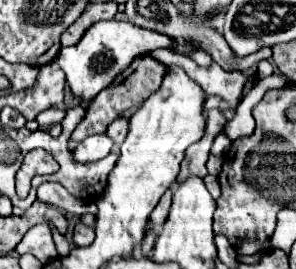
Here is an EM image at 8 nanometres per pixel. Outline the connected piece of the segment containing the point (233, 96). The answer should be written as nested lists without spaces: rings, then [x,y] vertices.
[[[167,48],[159,50],[159,54],[153,56],[159,56],[161,62],[165,62],[165,66],[181,66],[205,90],[205,94],[221,96],[229,107],[236,109],[239,94],[247,80],[243,72],[225,72],[217,64],[211,64],[211,68],[201,68],[191,58],[175,54]]]

